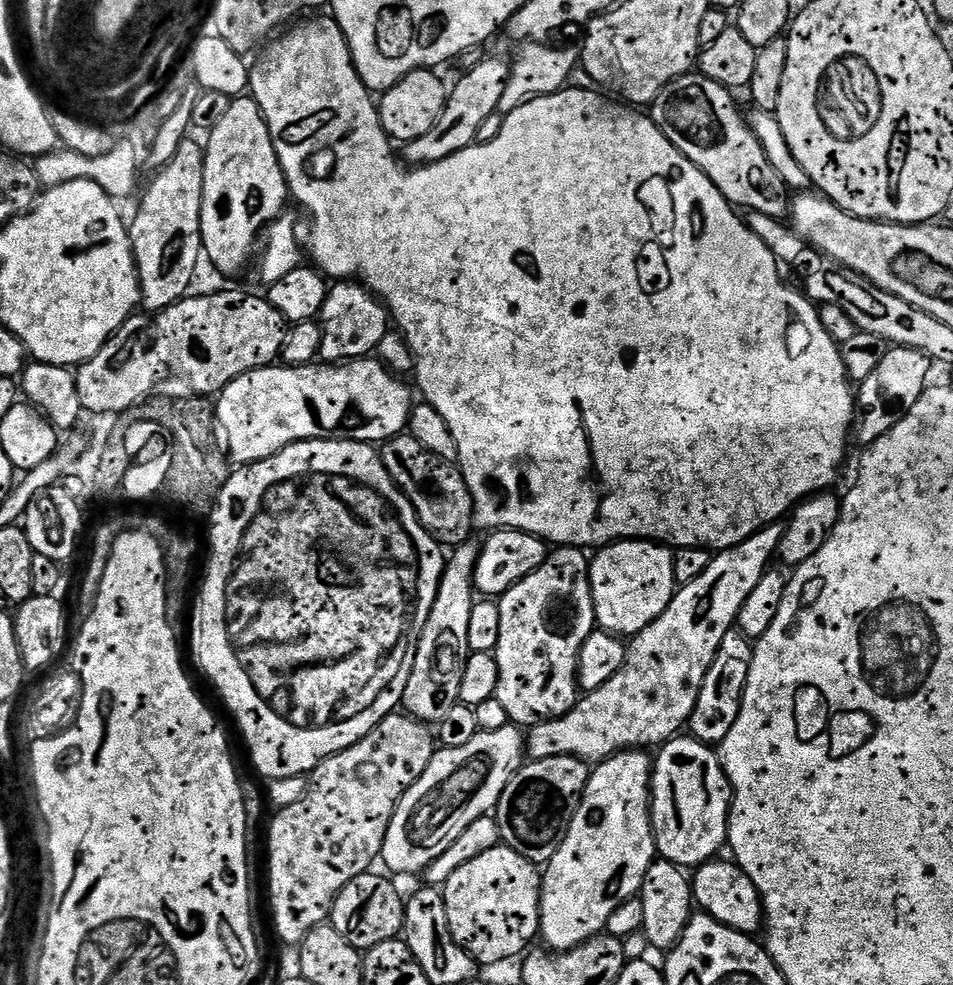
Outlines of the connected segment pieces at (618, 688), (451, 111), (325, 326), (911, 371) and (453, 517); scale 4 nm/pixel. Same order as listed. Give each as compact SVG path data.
M783 523L768 524L738 546L721 549L705 573L677 591L653 624L631 637L624 668L606 686L581 695L565 716L527 729L527 755L532 760L577 756L585 762L599 762L617 752L644 750L647 744L660 746L675 737L692 717L706 670L710 670L722 638L733 631L742 602L768 571L783 533Z
M500 56L482 58L478 66L467 69L464 77L455 85L451 85L448 94L448 104L442 110L438 122L430 126L427 134L422 134L422 138L409 140L403 145L403 163L409 166L419 166L422 164L433 164L442 162L442 158L450 158L458 154L458 150L466 150L470 145L476 143L476 135L482 127L482 122L490 118L490 114L498 111L502 102L502 94L508 85L508 73L510 71L509 61L503 60Z
M336 282L328 289L318 323L324 334L319 359L325 364L343 364L350 360L363 360L375 353L378 342L382 342L390 331L390 313L384 301L363 284Z
M900 345L889 347L882 362L868 378L859 383L856 392L854 436L855 439L858 438L860 445L867 446L877 441L913 408L929 385L931 368L934 368L934 362L924 352Z
M407 434L387 441L383 445L382 455L386 470L390 470L396 485L406 494L406 498L410 498L415 519L430 535L445 546L467 545L468 535L474 532L476 511L459 467L451 460L430 454L430 450L426 450L418 438Z

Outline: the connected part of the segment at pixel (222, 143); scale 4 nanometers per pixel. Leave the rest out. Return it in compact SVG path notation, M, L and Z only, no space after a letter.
M244 94L239 98L233 99L230 111L227 112L221 120L219 120L218 126L214 126L211 132L207 133L206 140L208 140L208 144L206 143L206 147L204 148L204 189L202 190L202 214L200 215L200 237L204 243L202 252L206 257L207 263L209 260L209 262L212 263L222 275L232 276L235 272L242 271L243 268L251 262L251 260L253 263L254 253L257 251L256 239L258 239L259 236L261 239L266 226L271 224L272 221L277 220L278 217L280 217L281 212L285 211L287 204L284 203L289 203L290 193L288 191L288 183L284 177L284 171L278 162L278 154L274 150L272 135L266 126L262 110L257 106L251 95Z

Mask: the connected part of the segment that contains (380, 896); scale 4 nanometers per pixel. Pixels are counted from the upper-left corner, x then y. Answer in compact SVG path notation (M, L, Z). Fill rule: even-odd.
M369 870L346 885L342 894L338 894L330 917L332 928L338 930L350 946L361 950L378 946L378 942L397 939L404 927L405 897L400 897L399 890L387 880L387 875L375 876L374 873Z

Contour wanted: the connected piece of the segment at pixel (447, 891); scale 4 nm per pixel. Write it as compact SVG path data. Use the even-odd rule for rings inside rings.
M507 846L486 850L486 854L478 854L478 858L473 858L466 862L466 866L450 874L450 878L442 885L446 918L450 918L450 930L454 938L476 959L477 965L500 964L503 960L514 959L516 955L519 957L529 947L527 944L537 939L540 930L541 887L541 869Z

